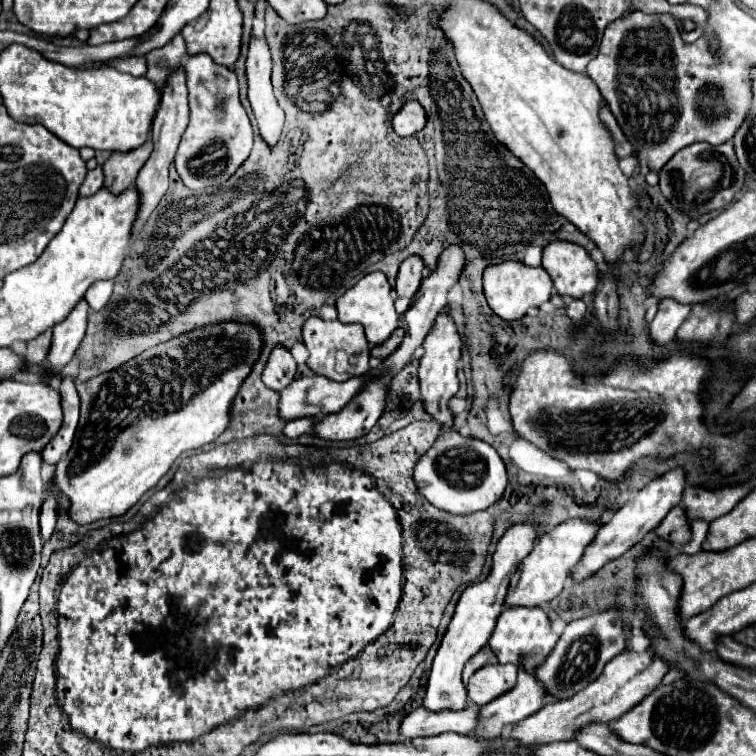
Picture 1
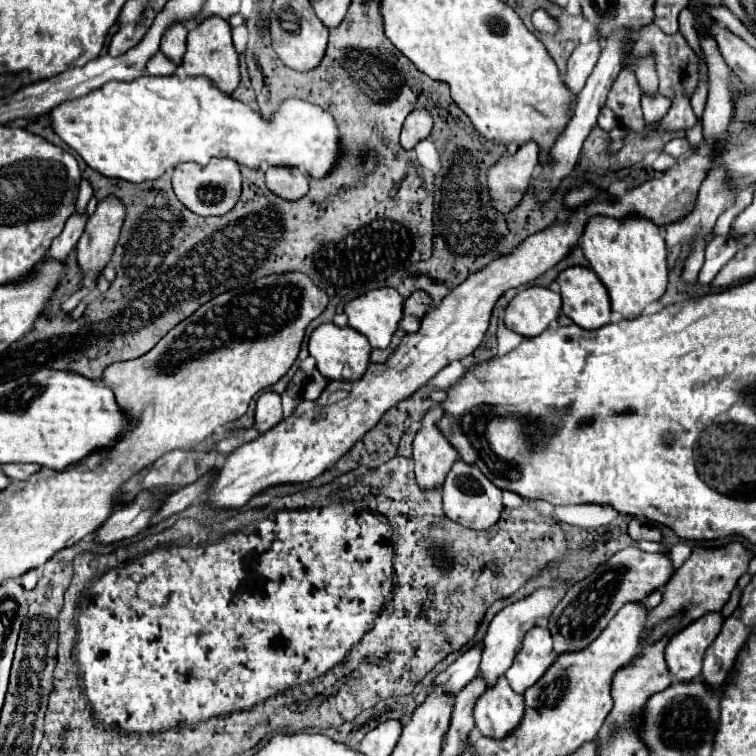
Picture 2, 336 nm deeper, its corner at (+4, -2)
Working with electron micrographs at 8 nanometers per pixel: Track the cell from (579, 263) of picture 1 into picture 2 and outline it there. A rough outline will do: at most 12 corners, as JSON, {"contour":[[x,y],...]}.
{"contour":[[592,269],[558,275],[562,311],[578,327],[610,323],[610,301]]}

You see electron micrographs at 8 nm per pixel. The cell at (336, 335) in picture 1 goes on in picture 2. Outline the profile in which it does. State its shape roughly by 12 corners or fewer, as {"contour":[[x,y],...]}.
{"contour":[[318,325],[308,349],[326,379],[346,363],[360,379],[370,343],[352,327]]}

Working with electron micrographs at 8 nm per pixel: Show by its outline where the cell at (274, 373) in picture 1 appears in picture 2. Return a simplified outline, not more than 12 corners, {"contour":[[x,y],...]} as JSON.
{"contour":[[266,391],[256,403],[254,429],[266,433],[282,421],[280,395]]}

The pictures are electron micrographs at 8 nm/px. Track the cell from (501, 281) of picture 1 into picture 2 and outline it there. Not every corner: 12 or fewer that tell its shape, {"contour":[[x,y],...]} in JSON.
{"contour":[[528,287],[508,303],[504,323],[536,337],[558,319],[562,299]]}

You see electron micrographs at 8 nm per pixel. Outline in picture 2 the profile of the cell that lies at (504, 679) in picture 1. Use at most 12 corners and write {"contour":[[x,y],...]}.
{"contour":[[504,677],[474,709],[476,729],[506,739],[524,717],[524,697]]}

